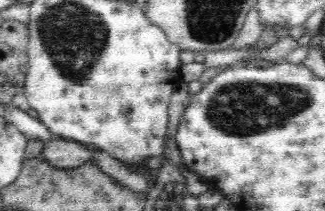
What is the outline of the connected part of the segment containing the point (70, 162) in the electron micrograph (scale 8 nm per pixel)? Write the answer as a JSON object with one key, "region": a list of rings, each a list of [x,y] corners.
{"region":[[[54,138],[44,143],[41,156],[54,168],[74,169],[93,161],[92,151],[86,145],[64,138]]]}

